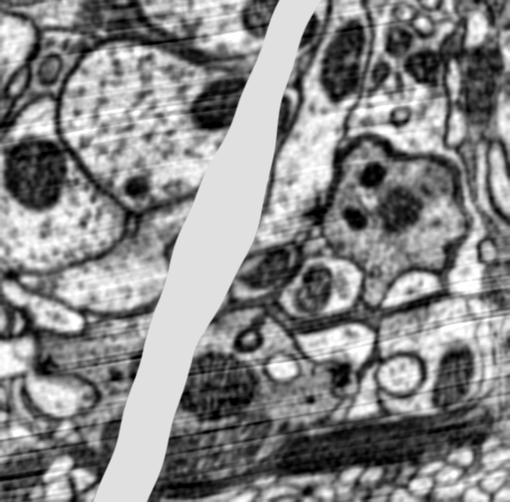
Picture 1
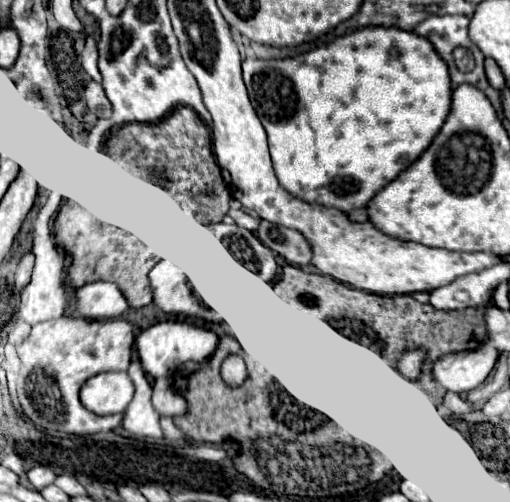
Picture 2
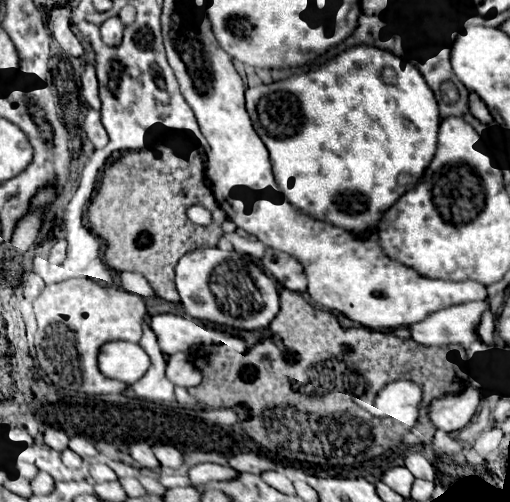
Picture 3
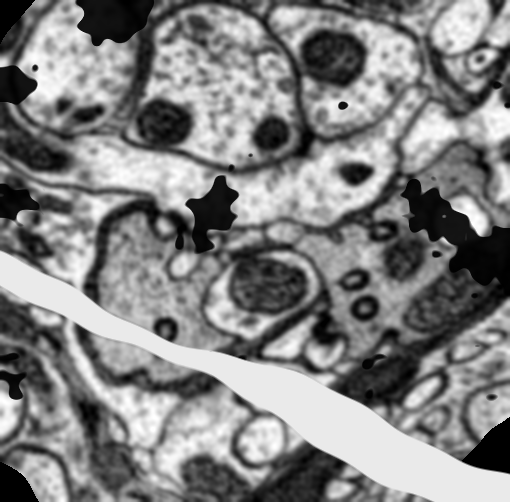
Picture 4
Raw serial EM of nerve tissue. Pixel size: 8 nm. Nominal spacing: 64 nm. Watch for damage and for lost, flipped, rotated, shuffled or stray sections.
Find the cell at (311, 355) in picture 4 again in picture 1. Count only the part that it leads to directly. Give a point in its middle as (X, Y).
(350, 388)

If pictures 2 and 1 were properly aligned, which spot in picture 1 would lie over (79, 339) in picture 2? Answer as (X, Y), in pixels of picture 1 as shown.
(422, 316)

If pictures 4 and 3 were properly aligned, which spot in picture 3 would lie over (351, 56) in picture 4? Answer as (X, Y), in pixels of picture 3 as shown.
(469, 211)

